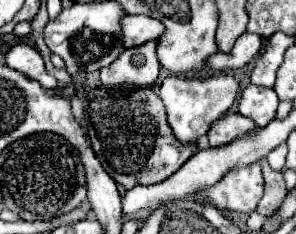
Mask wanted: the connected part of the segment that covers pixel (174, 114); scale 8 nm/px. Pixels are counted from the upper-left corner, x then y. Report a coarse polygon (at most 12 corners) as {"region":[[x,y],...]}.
{"region":[[170,75],[160,99],[182,143],[200,141],[238,97],[232,75]]}

